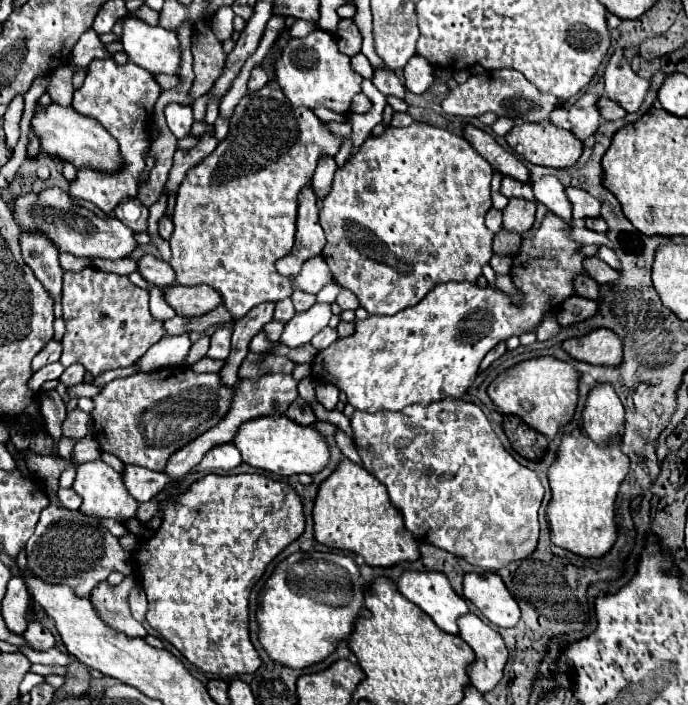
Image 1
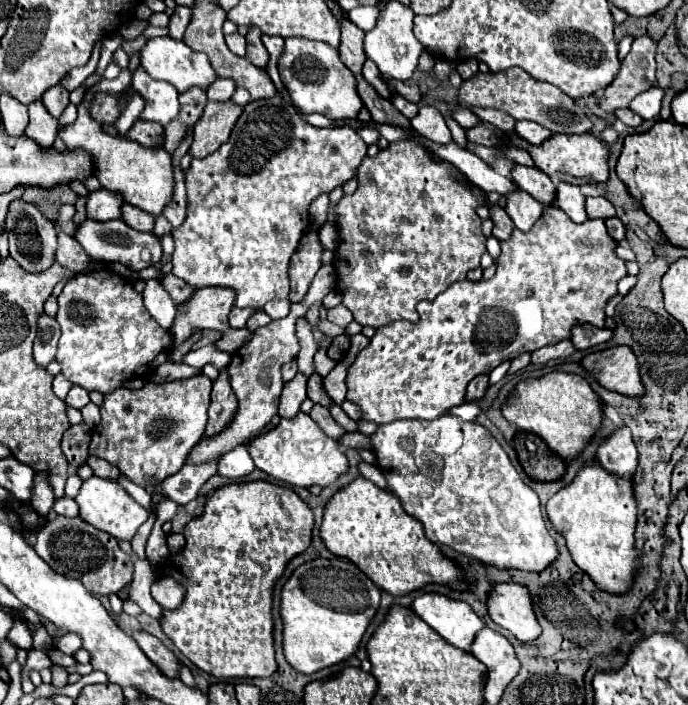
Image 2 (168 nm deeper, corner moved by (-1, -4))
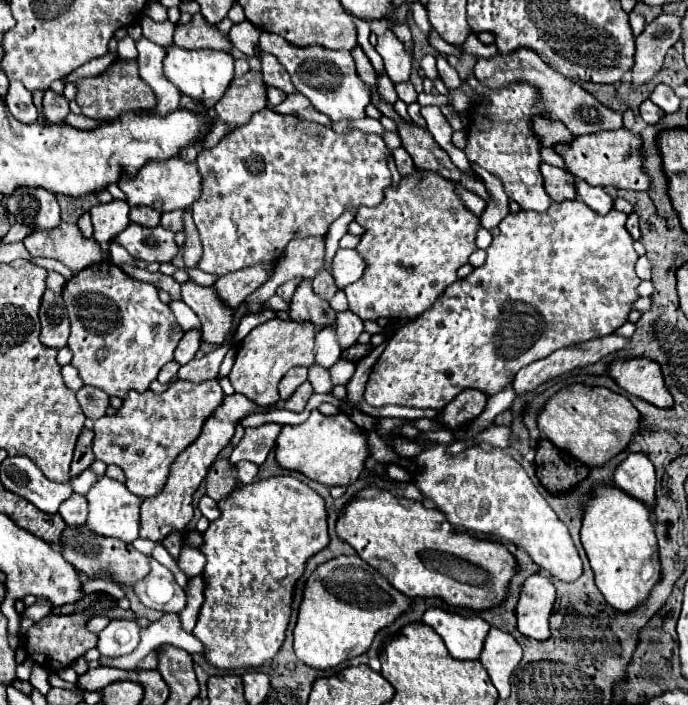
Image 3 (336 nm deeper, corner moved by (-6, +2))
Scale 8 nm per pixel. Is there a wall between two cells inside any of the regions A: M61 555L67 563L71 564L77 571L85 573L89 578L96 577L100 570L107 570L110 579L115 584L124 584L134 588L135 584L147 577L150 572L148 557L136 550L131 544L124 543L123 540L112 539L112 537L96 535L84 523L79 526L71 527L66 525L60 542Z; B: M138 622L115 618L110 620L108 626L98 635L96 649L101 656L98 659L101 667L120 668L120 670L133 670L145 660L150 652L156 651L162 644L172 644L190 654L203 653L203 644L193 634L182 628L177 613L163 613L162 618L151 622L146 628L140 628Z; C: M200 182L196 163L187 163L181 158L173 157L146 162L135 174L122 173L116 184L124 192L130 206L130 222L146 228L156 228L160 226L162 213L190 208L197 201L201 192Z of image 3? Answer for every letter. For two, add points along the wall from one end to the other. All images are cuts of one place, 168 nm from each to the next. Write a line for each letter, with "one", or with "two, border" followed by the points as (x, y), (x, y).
A: one
B: two, border (140, 628), (139, 641), (130, 653), (117, 656), (101, 655)
C: two, border (130, 207), (146, 205), (162, 212)

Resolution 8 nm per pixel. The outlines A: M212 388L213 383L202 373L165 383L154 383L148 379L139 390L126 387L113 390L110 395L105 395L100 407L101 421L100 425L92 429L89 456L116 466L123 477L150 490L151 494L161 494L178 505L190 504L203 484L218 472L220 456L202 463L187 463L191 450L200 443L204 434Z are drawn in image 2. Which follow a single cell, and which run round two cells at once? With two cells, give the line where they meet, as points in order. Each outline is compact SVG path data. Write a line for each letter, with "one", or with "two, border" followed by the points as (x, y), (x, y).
A: two, border (186, 463), (168, 477), (150, 490)

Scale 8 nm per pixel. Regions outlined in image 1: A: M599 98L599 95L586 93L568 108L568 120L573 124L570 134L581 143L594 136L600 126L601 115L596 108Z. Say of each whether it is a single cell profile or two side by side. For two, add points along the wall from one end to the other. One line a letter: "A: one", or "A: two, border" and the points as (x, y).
A: one

